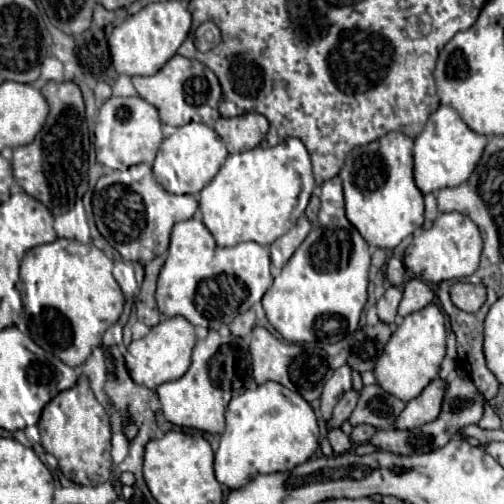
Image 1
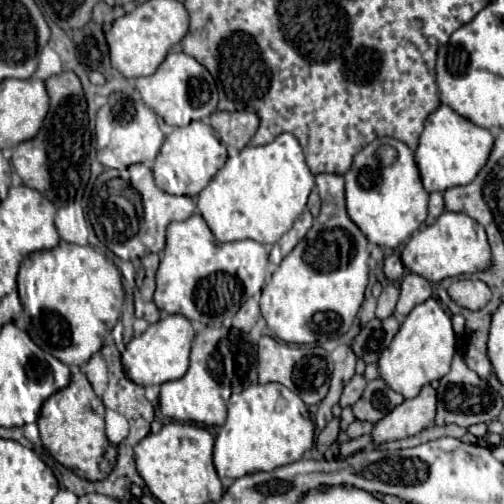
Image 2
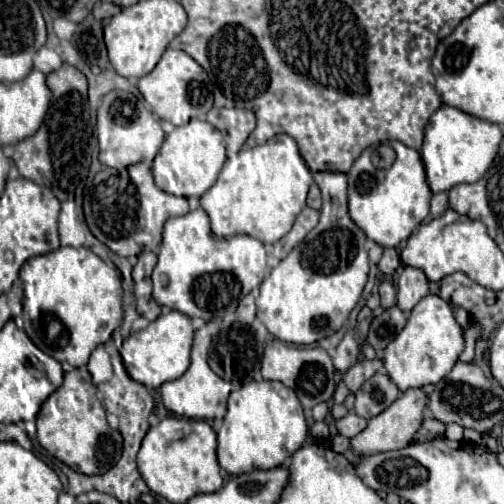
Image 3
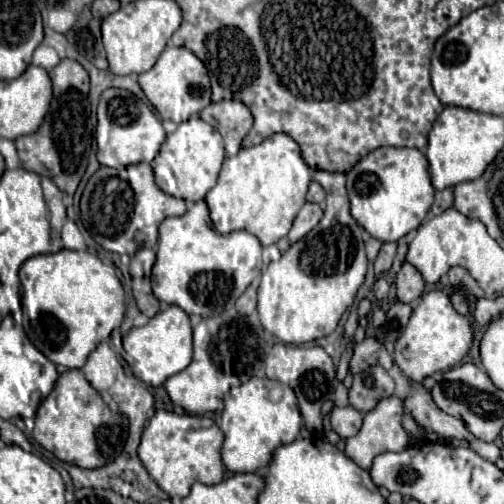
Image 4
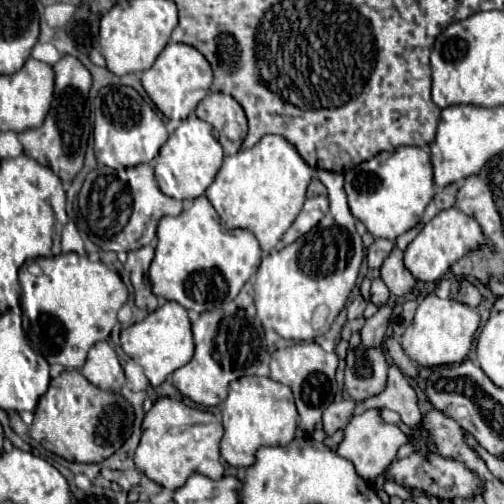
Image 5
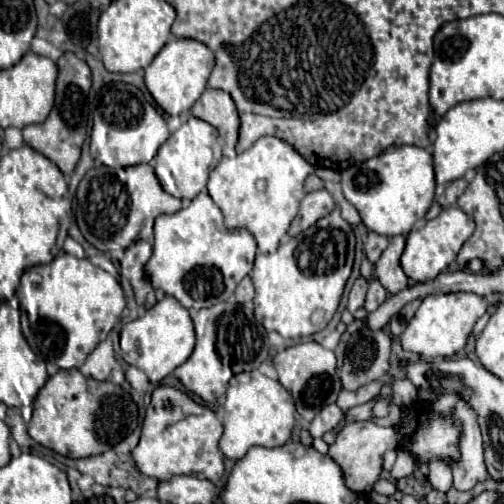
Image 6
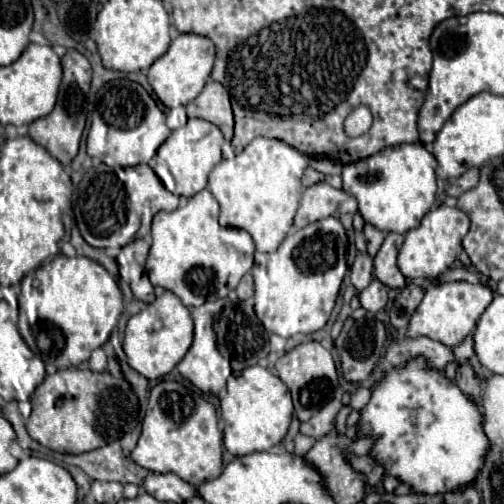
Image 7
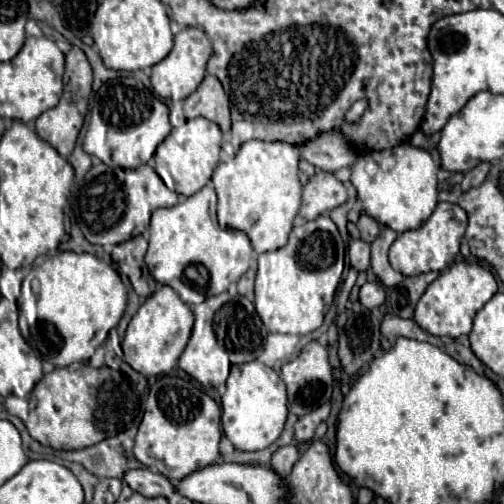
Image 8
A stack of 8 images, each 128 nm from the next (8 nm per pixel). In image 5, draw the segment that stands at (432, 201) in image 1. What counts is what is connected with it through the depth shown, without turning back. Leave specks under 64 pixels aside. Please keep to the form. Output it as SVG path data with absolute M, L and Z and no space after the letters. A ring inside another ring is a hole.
M450 184L450 186L446 186L446 188L442 188L442 190L438 192L438 196L436 196L436 202L440 204L440 208L442 208L442 210L444 210L444 208L452 208L452 206L454 206L458 188L460 188L458 184Z

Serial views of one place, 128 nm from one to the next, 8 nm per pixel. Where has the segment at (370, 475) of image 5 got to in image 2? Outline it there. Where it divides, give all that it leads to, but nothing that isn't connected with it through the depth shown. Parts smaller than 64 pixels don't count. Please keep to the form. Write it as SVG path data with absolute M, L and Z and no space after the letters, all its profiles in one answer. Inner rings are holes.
M424 386L416 398L404 400L392 412L388 412L384 420L378 420L374 424L372 442L386 444L392 440L414 436L424 428L432 426L434 416L436 416L436 390L432 386Z

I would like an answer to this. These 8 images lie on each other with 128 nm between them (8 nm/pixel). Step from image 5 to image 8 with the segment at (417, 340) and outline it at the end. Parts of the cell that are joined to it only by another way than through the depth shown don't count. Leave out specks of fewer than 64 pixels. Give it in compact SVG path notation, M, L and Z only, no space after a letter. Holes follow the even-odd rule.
M454 262L446 270L440 272L440 276L426 288L422 298L418 300L418 306L414 310L414 320L430 334L434 336L446 336L456 340L462 334L468 334L472 330L472 320L476 312L498 292L498 282L494 274L476 264L476 262Z

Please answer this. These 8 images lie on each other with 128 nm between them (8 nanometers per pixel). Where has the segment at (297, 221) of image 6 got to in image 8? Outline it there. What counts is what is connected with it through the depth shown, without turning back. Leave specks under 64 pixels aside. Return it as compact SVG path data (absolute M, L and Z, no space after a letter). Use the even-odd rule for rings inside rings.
M318 170L302 190L300 214L306 220L314 220L316 216L328 214L332 208L344 204L346 198L346 186L332 172Z

